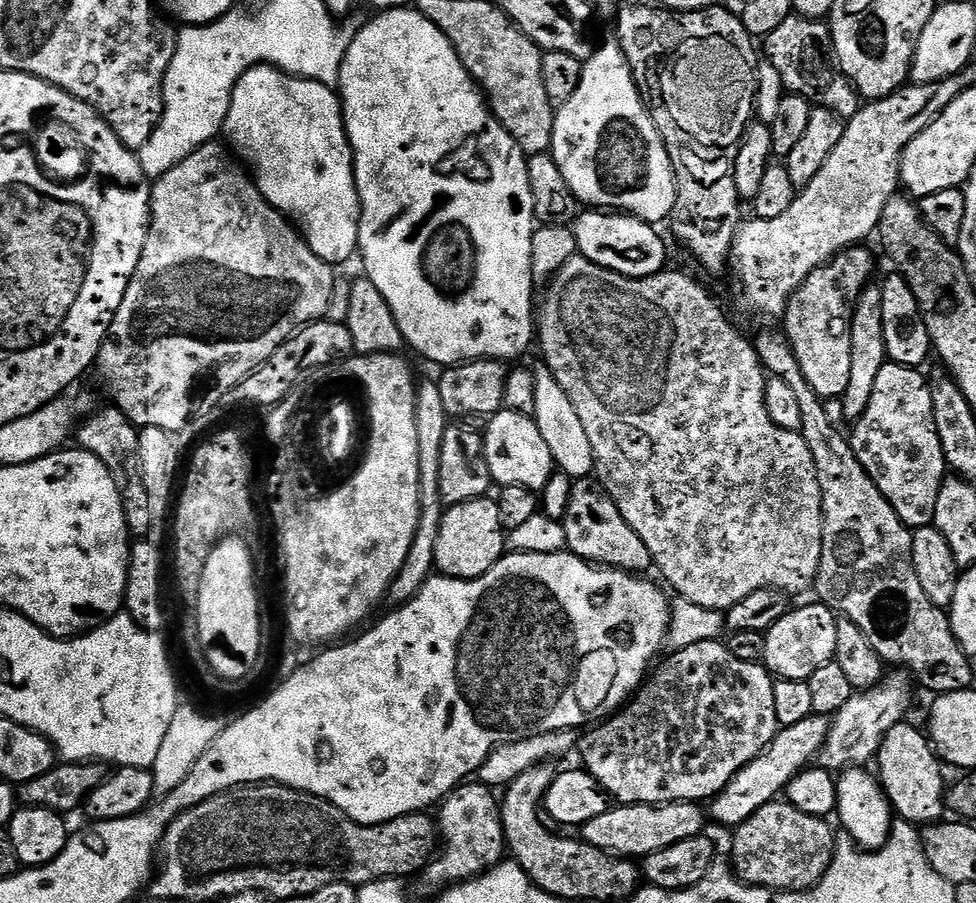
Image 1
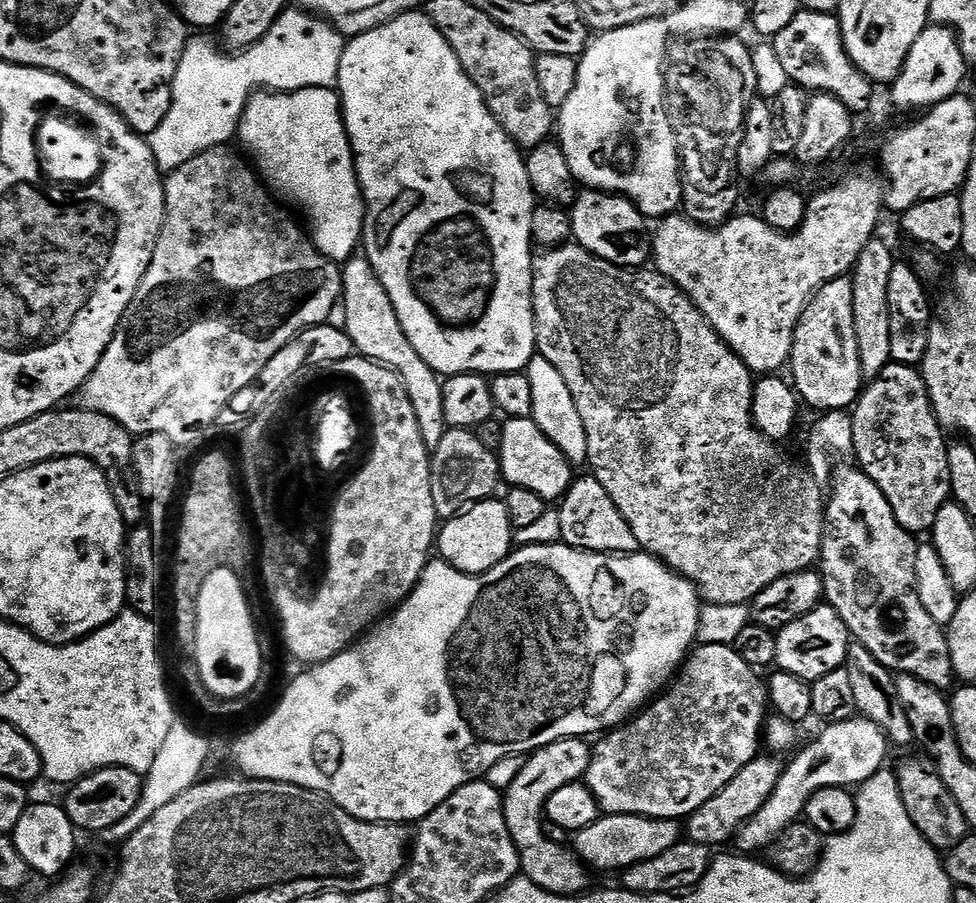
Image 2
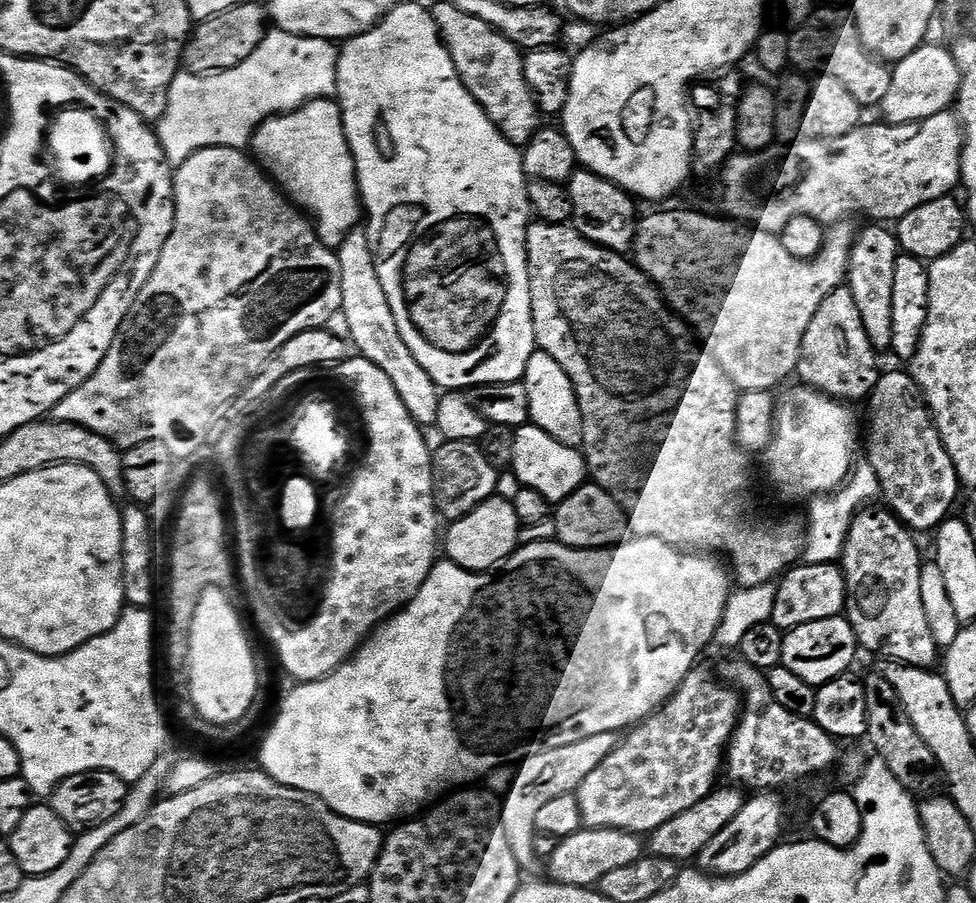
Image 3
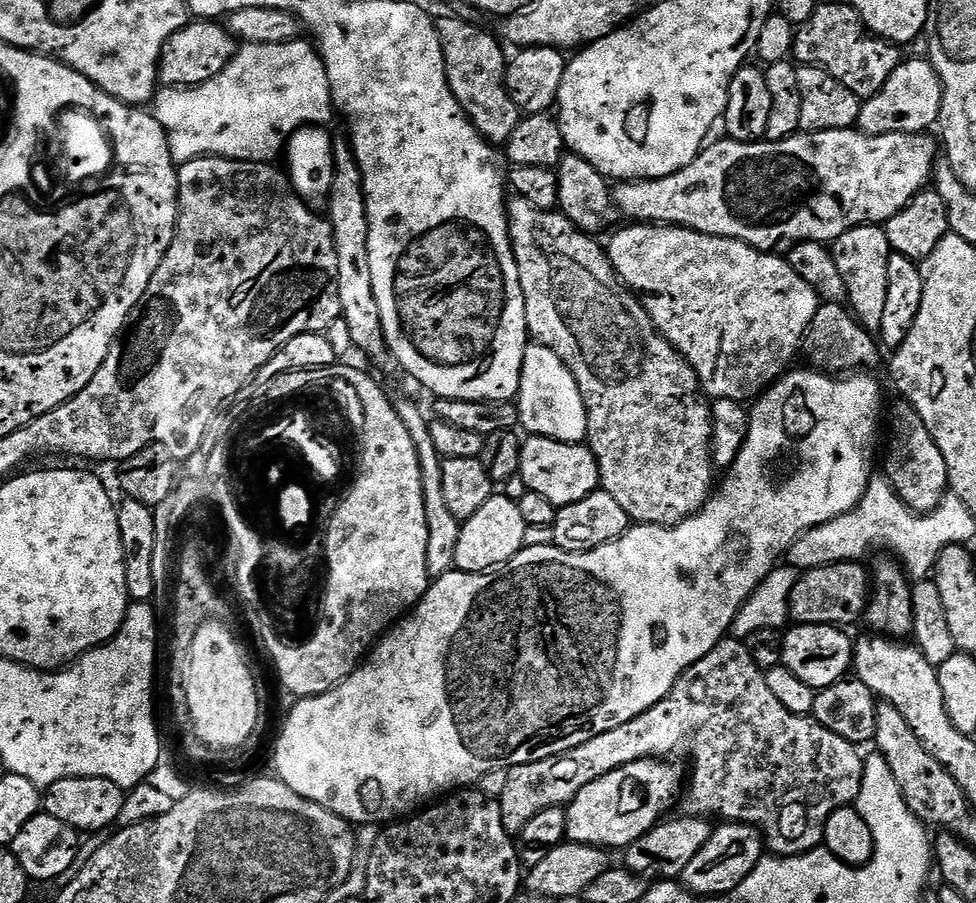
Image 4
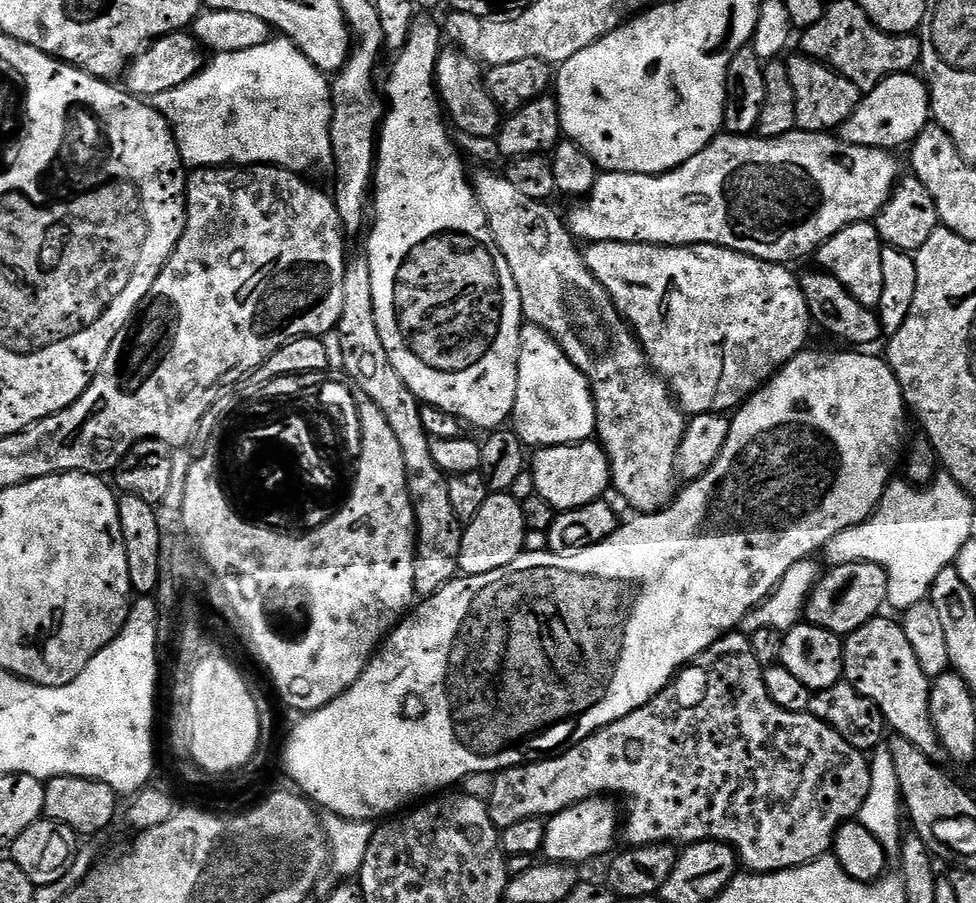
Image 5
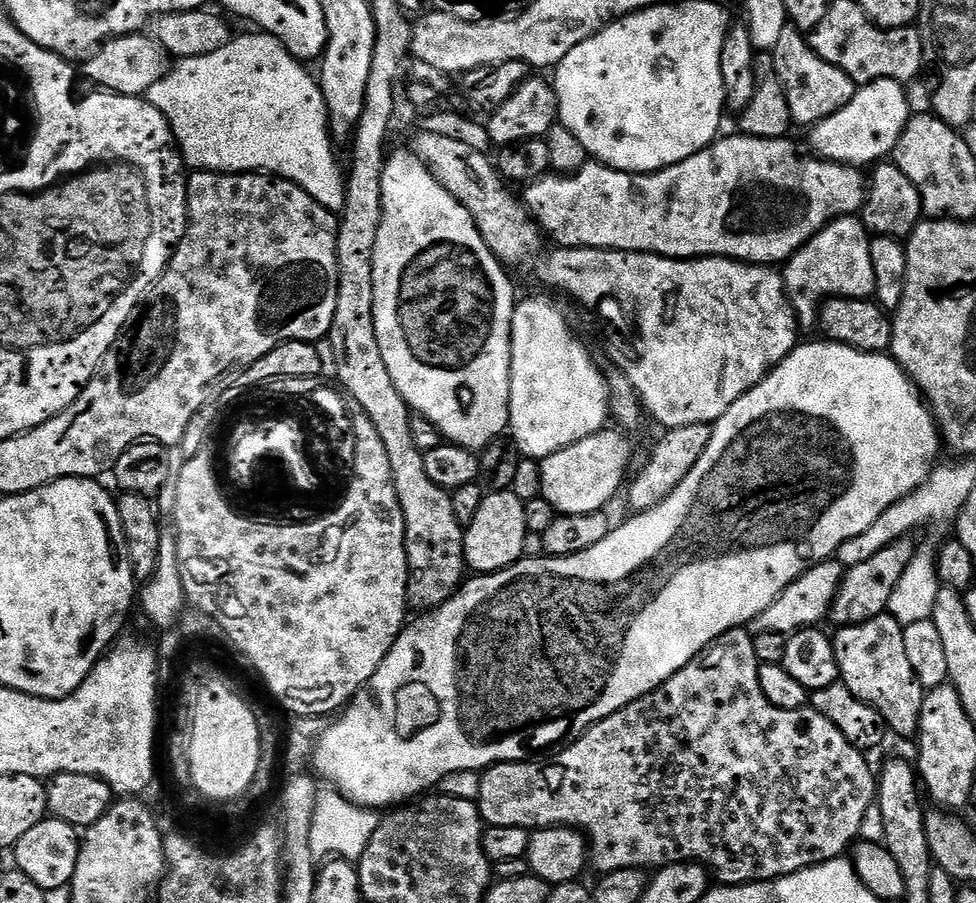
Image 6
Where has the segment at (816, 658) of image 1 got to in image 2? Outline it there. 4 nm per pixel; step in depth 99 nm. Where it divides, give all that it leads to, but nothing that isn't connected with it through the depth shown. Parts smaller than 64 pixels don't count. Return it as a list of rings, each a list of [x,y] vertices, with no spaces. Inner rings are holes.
[[[821,602],[814,610],[810,610],[810,614],[802,614],[802,618],[790,622],[789,625],[777,631],[776,641],[778,642],[778,654],[776,655],[775,667],[786,674],[794,674],[799,680],[811,682],[845,667],[850,633],[837,612],[826,602]]]

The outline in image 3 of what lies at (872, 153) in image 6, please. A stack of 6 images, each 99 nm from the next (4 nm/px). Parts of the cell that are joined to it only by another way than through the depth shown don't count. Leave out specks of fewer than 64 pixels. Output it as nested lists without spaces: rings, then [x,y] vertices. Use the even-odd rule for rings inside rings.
[[[925,42],[892,68],[892,81],[886,98],[878,105],[889,124],[909,124],[949,111],[960,92],[960,71],[947,47]]]

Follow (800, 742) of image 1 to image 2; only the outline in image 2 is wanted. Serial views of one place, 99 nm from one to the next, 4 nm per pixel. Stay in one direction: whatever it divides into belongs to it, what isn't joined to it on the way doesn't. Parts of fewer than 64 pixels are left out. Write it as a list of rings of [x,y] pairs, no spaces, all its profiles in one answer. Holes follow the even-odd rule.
[[[760,754],[746,766],[742,766],[742,770],[738,770],[738,774],[734,774],[734,778],[730,778],[730,782],[726,782],[726,786],[722,786],[722,790],[718,790],[714,798],[710,798],[710,802],[706,802],[696,813],[687,817],[687,839],[694,844],[709,846],[724,844],[727,840],[729,843],[741,826],[748,823],[752,816],[762,808],[766,798],[770,798],[774,786],[778,786],[782,764],[781,761],[776,760],[779,759],[775,755]]]

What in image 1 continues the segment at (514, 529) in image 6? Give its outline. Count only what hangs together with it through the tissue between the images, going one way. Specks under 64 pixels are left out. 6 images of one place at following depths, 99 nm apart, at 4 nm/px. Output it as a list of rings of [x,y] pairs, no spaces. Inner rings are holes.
[[[466,499],[444,508],[434,546],[434,568],[453,580],[476,580],[496,565],[506,552],[506,532],[500,522],[500,506],[495,499]]]

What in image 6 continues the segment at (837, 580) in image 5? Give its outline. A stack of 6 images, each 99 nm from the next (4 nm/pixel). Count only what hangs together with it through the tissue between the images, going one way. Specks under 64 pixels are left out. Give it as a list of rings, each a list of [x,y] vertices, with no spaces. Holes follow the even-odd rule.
[[[908,538],[896,540],[884,549],[879,550],[872,558],[866,559],[866,562],[861,562],[853,568],[849,568],[845,571],[844,580],[841,582],[838,594],[832,603],[830,620],[831,623],[834,622],[833,625],[847,626],[850,624],[870,622],[870,618],[878,618],[889,611],[895,587],[898,586],[898,582],[903,578],[906,568],[910,566],[910,562],[914,558],[918,549],[917,545],[912,545],[910,541],[912,540]]]

